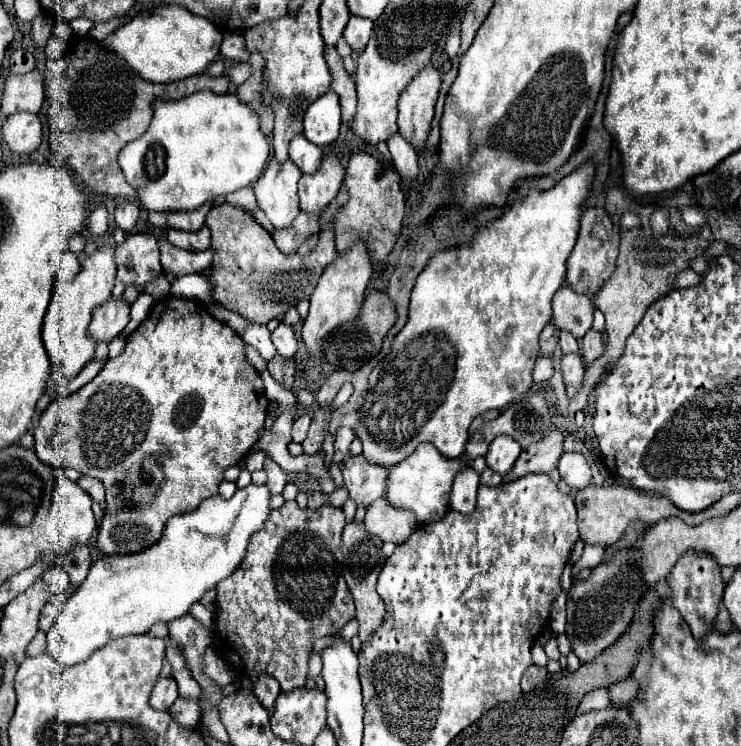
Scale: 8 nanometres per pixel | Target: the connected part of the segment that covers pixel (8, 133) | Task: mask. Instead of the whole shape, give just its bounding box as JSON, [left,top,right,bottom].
[1,113,41,153]

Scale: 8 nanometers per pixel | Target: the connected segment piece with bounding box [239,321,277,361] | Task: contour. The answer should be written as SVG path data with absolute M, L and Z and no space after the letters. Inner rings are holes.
M247 321L247 327L239 335L243 335L243 341L253 345L259 351L259 355L263 359L267 359L267 361L277 353L275 345L271 343L271 333L269 333L269 329L265 325L259 325L255 321Z

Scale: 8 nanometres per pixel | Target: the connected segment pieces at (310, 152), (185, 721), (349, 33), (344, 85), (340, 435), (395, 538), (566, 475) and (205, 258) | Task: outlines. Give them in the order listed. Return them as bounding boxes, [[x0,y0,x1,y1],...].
[[289,134,323,173],[169,697,201,729],[343,17,373,51],[325,47,357,121],[333,427,355,463],[365,499,417,543],[559,453,591,491],[159,239,211,277]]

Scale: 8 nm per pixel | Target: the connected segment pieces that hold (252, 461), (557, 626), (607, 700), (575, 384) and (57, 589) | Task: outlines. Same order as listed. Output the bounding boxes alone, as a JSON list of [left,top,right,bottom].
[[247,451,267,473],[551,593,567,633],[577,687,611,713],[561,353,585,397],[41,567,69,593]]

